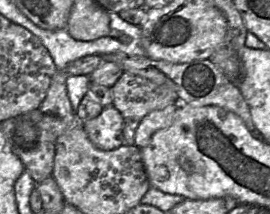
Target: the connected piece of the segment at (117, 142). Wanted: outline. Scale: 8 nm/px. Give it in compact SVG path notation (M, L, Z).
M111 105L104 107L97 117L82 124L89 139L97 148L111 151L124 145L122 135L124 122L125 119L120 112Z

